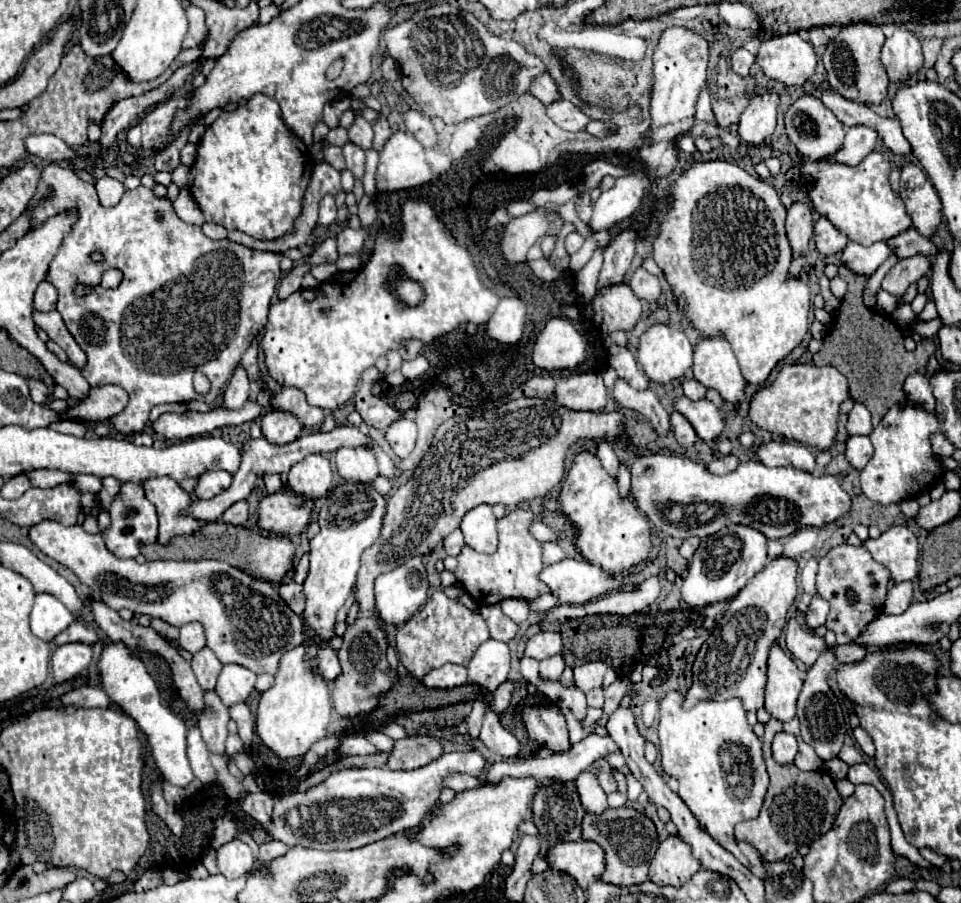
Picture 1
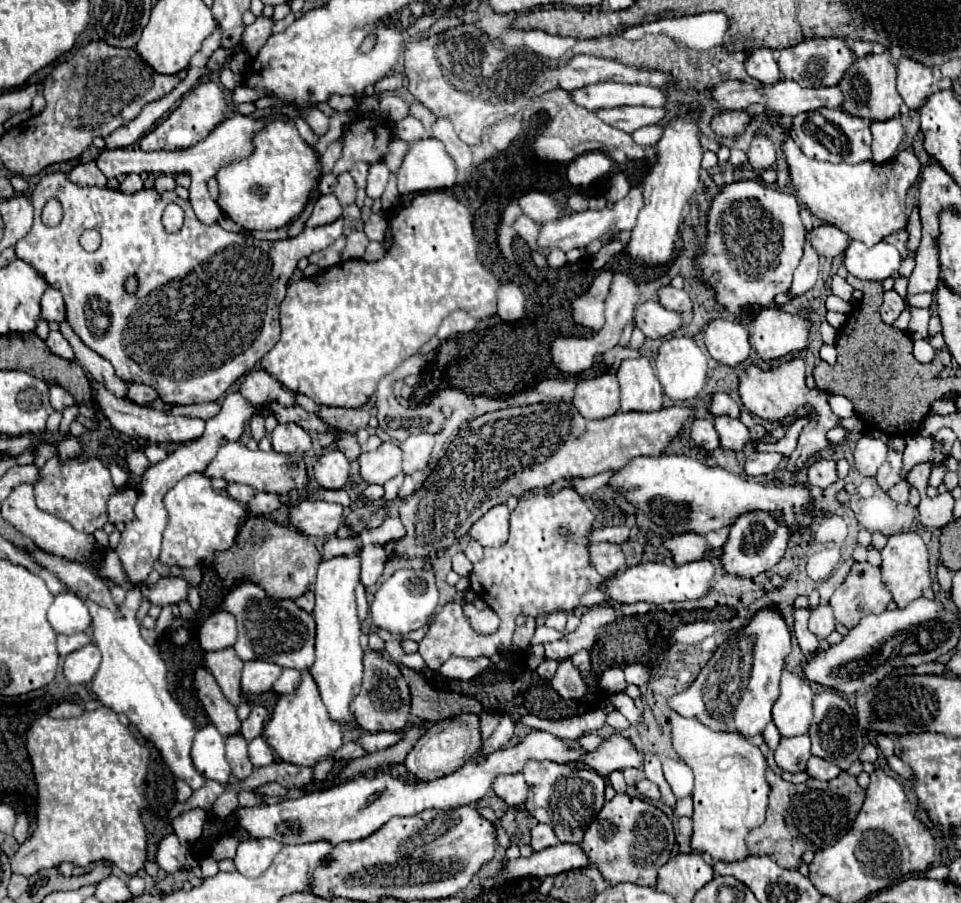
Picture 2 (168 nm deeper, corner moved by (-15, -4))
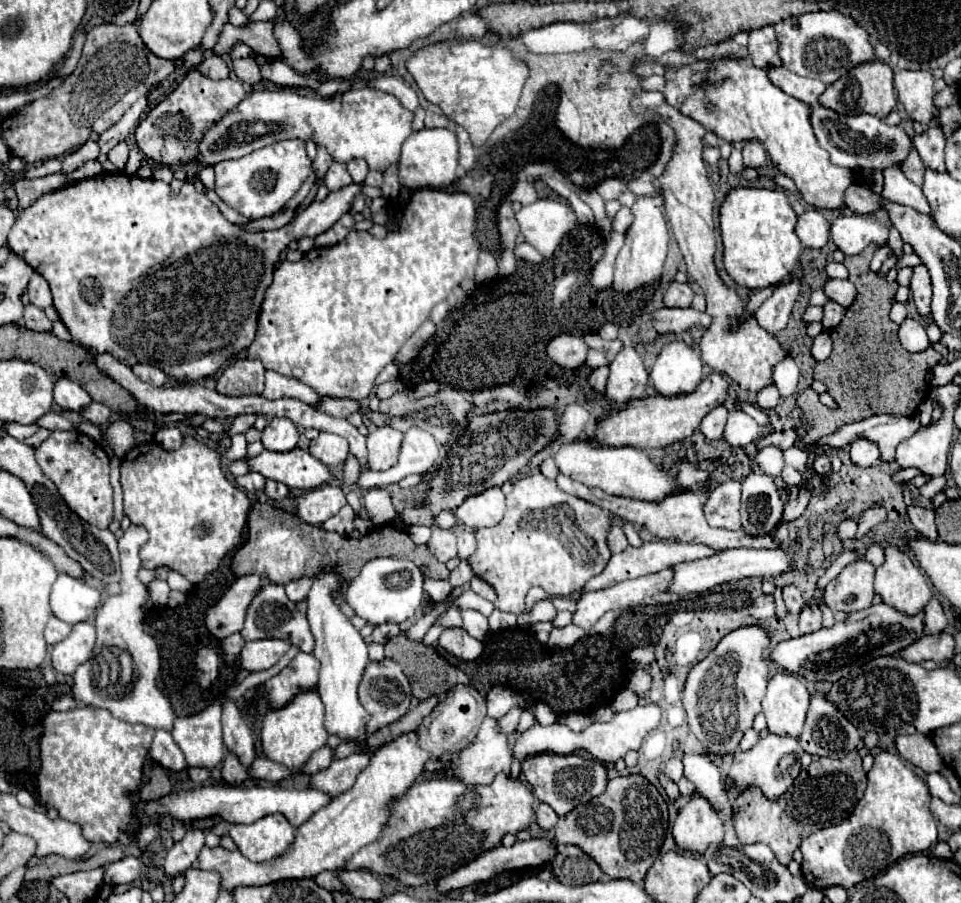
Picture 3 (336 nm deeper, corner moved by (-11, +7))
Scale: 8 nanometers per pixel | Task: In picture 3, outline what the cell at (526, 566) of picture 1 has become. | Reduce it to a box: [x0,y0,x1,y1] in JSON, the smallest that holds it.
[469,475,611,609]

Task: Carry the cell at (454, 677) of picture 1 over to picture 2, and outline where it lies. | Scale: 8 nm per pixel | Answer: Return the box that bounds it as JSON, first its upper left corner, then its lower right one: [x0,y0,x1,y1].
[439,656,491,680]

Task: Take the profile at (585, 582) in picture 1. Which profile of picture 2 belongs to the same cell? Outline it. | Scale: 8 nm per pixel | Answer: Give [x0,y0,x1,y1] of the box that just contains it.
[605,560,715,604]

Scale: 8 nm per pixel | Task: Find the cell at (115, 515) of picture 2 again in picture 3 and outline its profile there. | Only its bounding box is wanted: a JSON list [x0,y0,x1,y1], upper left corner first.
[121,435,249,583]

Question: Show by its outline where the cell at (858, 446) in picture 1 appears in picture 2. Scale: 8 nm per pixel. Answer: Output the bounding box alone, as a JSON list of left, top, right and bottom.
[853,436,887,476]

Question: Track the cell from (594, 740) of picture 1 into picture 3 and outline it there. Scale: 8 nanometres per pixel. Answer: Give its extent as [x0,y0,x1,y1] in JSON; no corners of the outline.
[441,717,511,785]

